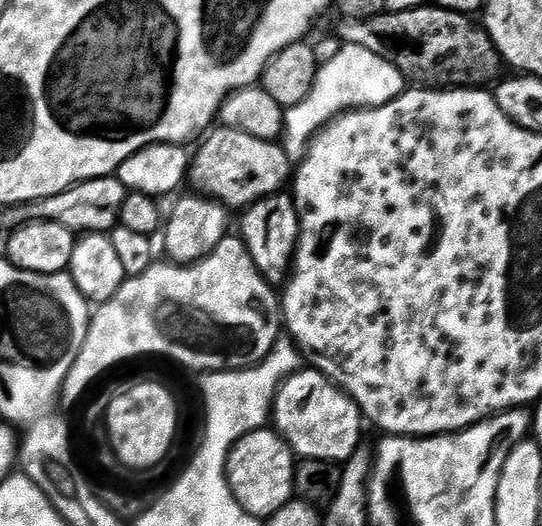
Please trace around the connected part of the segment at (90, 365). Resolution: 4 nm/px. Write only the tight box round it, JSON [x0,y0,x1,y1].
[77,235,282,378]

